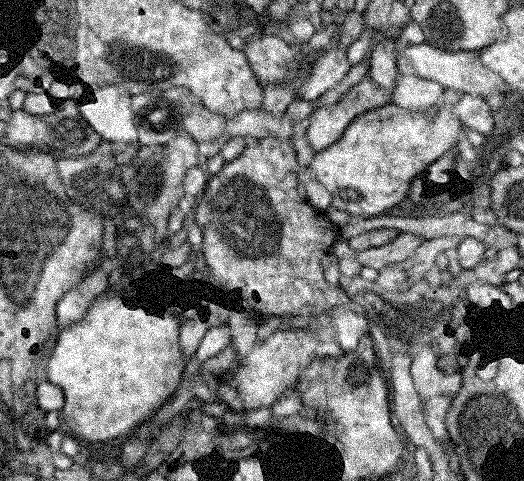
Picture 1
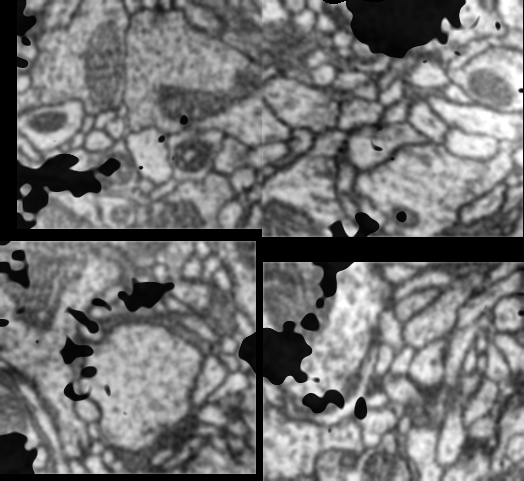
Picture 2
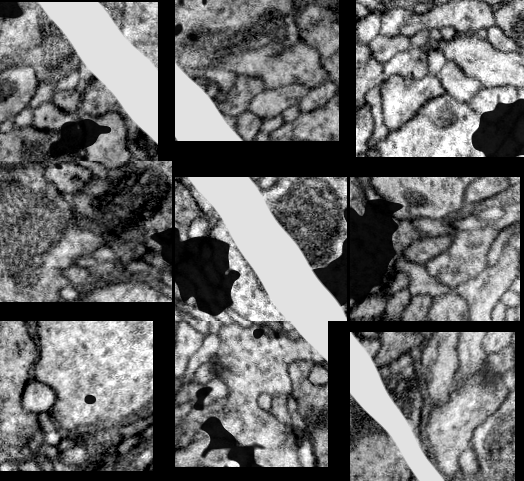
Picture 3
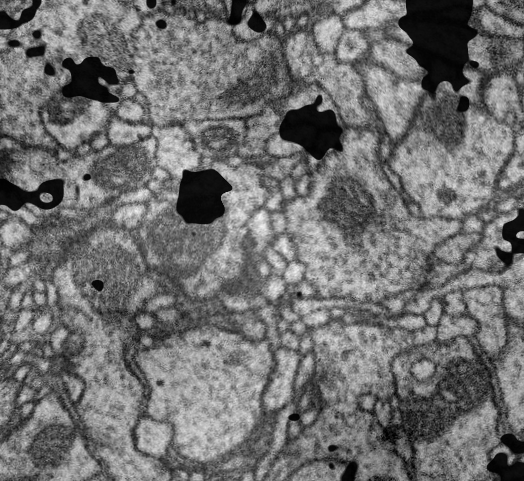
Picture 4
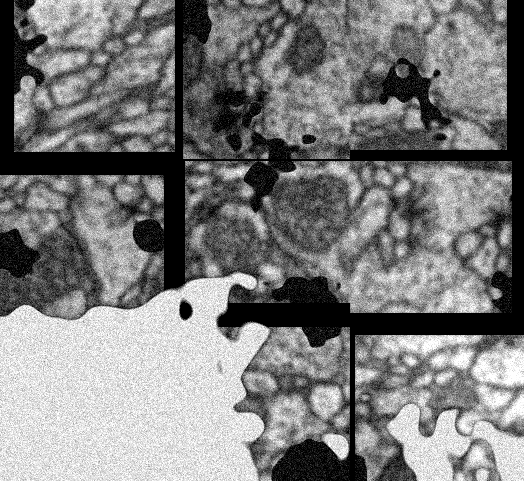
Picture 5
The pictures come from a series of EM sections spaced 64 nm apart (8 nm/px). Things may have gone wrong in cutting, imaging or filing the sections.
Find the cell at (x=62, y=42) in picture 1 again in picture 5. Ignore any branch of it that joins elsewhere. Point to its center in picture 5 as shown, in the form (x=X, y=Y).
(x=386, y=8)

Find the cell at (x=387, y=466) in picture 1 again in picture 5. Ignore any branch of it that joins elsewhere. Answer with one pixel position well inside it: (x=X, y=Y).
(x=35, y=299)

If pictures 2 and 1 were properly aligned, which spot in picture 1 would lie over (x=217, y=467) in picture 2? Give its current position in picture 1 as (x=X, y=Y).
(x=198, y=443)

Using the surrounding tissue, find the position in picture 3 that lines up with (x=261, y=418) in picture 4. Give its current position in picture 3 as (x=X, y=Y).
(x=147, y=393)

